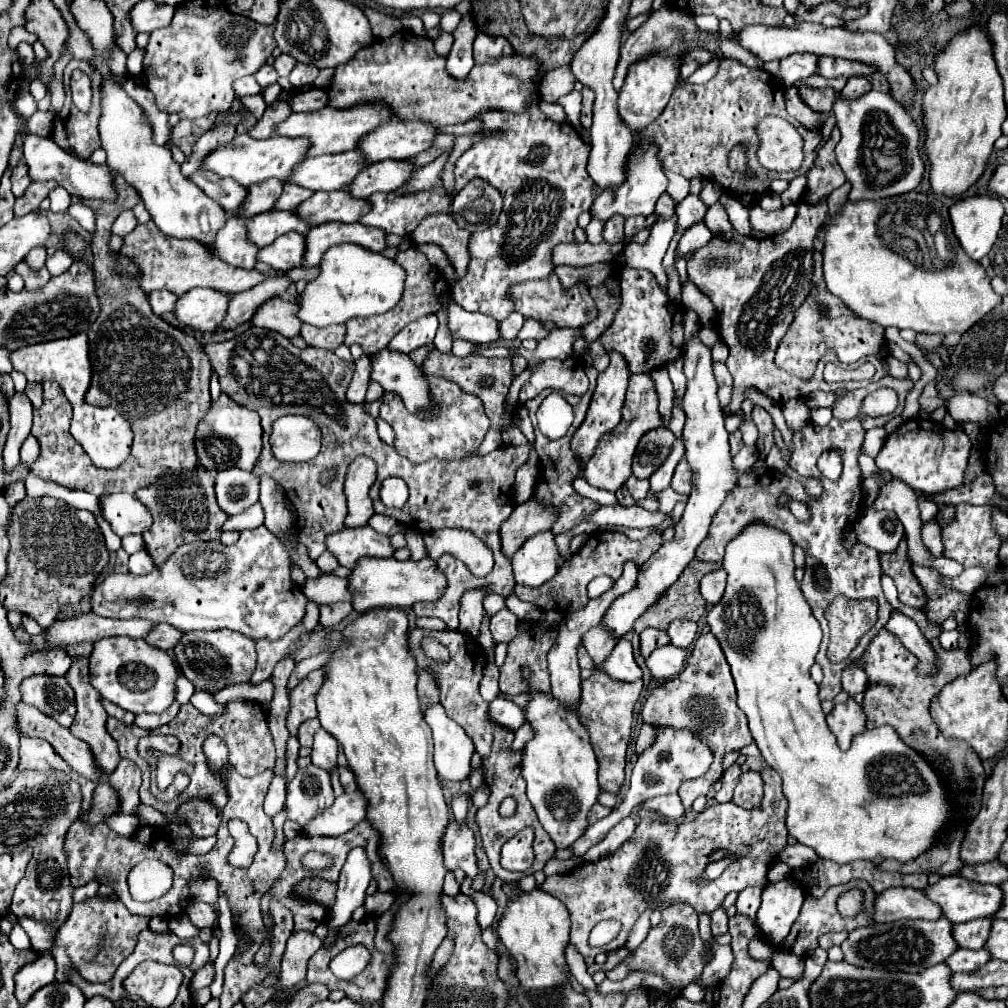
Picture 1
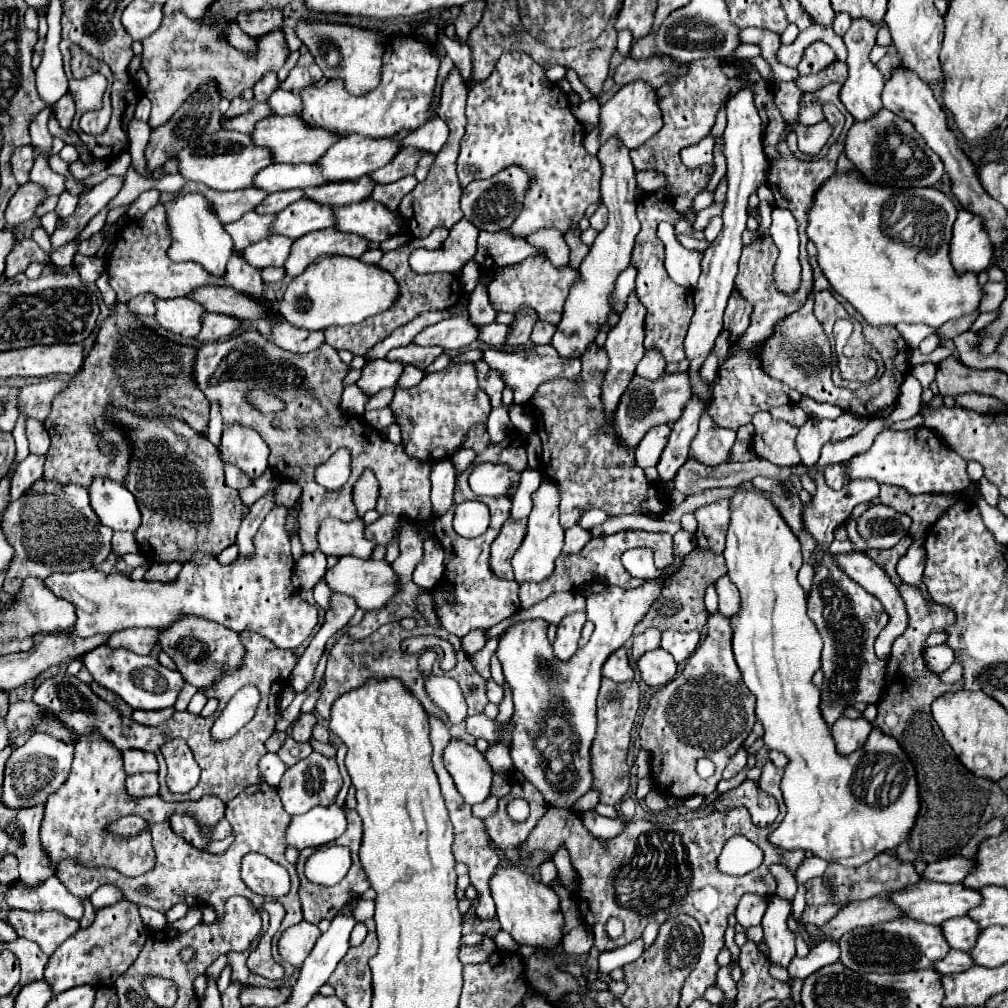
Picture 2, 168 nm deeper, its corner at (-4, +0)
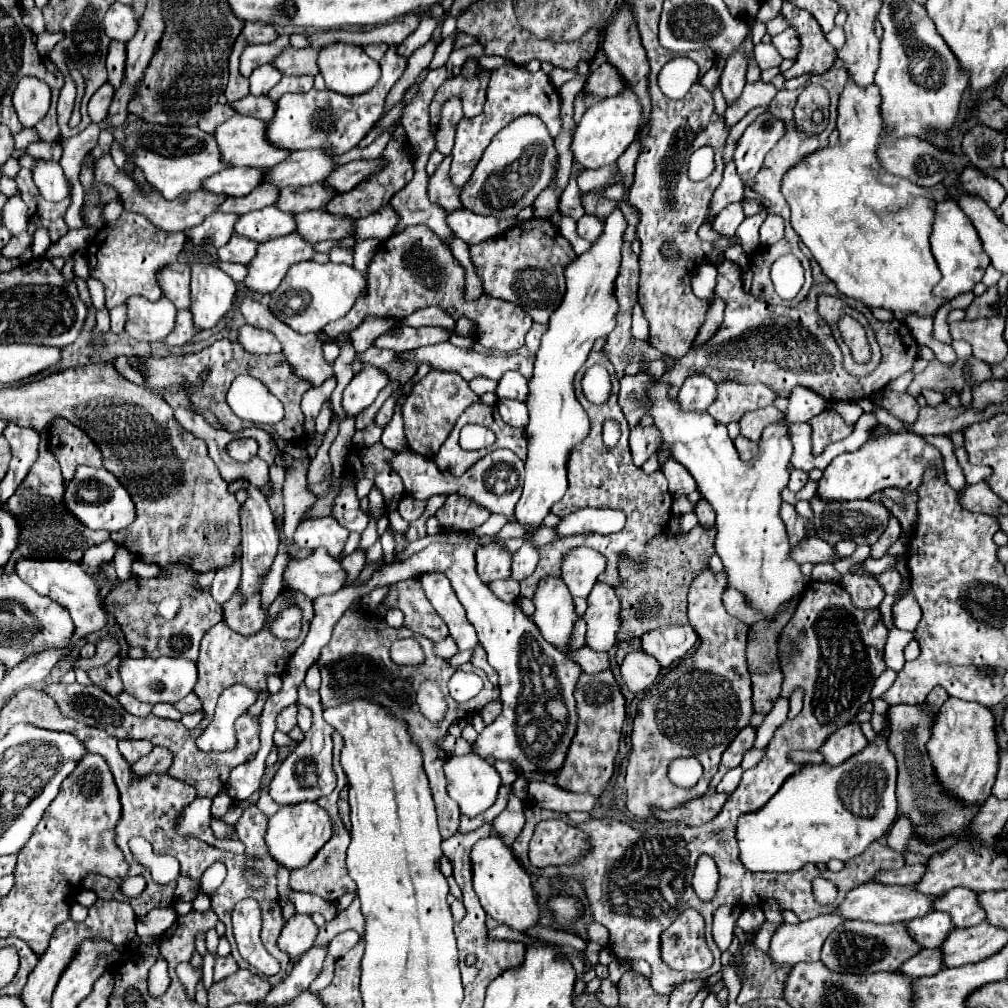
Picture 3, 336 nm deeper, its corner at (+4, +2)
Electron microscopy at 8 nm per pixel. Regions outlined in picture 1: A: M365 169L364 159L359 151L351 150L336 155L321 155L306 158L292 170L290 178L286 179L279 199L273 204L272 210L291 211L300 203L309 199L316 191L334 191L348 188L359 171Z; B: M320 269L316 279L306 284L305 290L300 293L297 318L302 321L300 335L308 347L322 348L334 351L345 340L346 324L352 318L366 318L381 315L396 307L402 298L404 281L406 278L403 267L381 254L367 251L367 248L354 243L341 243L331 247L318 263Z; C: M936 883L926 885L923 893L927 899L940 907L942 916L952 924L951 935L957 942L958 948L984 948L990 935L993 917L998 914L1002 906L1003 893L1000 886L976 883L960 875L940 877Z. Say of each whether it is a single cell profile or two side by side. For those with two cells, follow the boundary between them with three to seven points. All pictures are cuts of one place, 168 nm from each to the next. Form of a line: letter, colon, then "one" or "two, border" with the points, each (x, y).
A: two, border (285, 183), (292, 182), (313, 191)
B: two, border (302, 324), (307, 323), (320, 327), (333, 323), (345, 324)
C: two, border (992, 918), (978, 917), (952, 924)

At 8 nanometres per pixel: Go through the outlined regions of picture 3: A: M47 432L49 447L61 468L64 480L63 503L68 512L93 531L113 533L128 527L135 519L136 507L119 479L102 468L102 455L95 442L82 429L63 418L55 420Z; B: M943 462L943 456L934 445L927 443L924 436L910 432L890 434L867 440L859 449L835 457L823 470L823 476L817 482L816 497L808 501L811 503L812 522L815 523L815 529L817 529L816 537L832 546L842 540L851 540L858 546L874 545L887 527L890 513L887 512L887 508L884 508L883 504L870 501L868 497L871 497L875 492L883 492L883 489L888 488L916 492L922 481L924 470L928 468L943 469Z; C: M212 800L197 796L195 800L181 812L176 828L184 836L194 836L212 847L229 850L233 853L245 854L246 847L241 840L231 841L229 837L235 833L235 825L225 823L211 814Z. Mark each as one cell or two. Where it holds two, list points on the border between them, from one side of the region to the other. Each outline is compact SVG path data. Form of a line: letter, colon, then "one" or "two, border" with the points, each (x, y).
A: two, border (101, 468), (81, 464), (72, 476), (64, 481)
B: two, border (816, 497), (823, 500), (841, 501), (867, 499)
C: two, border (212, 816), (209, 824), (211, 833), (217, 839), (228, 840)

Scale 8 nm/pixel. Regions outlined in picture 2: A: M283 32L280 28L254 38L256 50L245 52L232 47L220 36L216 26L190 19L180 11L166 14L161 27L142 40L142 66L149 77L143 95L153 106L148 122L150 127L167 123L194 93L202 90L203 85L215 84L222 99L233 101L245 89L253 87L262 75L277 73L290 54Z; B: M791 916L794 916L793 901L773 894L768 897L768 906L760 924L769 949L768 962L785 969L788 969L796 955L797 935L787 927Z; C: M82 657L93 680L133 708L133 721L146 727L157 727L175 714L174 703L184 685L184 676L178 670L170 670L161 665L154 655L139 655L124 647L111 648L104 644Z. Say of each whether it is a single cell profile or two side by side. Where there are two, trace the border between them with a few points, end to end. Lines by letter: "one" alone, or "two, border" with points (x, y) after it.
A: one
B: one
C: two, border (173, 706), (159, 710), (134, 710)

